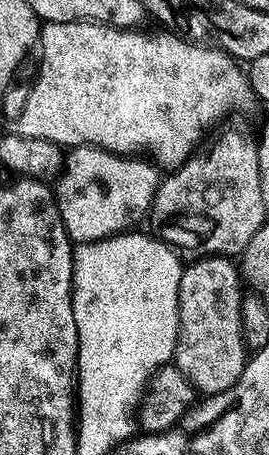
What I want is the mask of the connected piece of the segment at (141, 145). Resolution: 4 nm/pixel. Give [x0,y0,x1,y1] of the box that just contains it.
[18,22,253,172]

